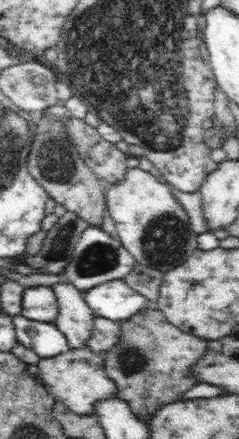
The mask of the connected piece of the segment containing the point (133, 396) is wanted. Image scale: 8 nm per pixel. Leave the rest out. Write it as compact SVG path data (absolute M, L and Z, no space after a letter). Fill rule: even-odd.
M153 305L135 316L118 321L118 340L102 352L104 368L116 385L116 395L127 400L135 413L147 420L161 405L179 399L179 394L192 388L186 372L202 356L207 340L180 330L164 318Z

